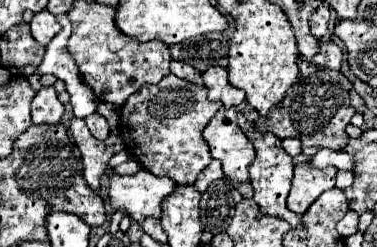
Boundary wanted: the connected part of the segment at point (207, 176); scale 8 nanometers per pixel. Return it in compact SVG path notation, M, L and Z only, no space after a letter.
M212 159L212 161L210 161L210 165L208 165L208 167L206 167L206 169L204 169L200 175L198 175L198 179L196 179L194 187L196 187L200 193L204 193L212 181L222 179L222 177L224 177L224 173L222 173L220 163L218 163L216 159Z

